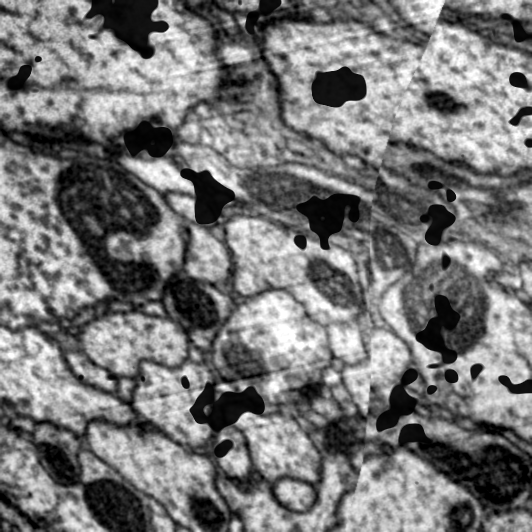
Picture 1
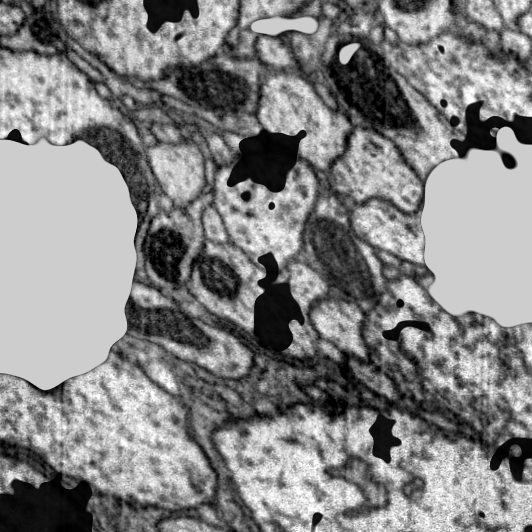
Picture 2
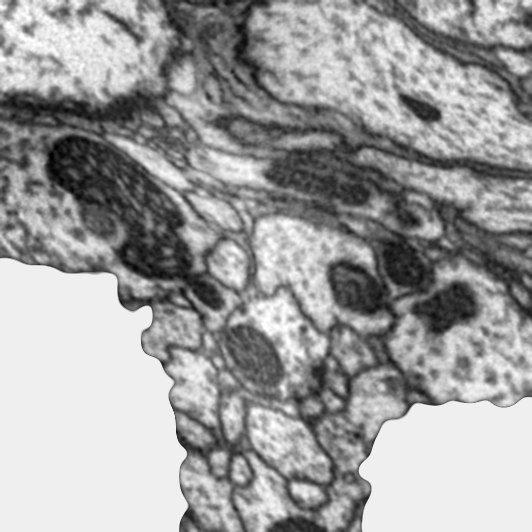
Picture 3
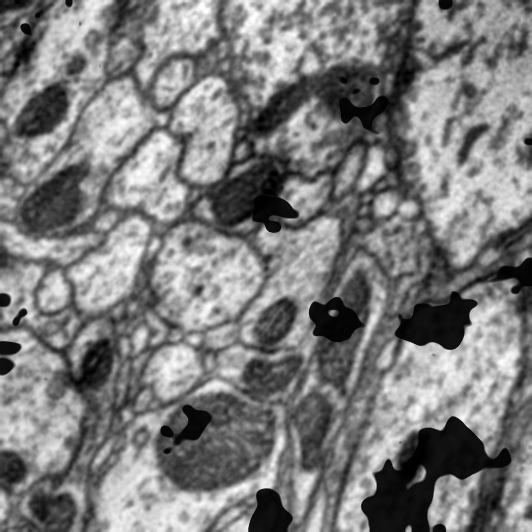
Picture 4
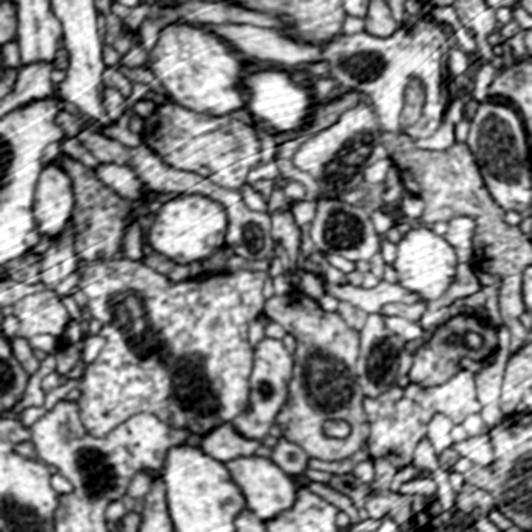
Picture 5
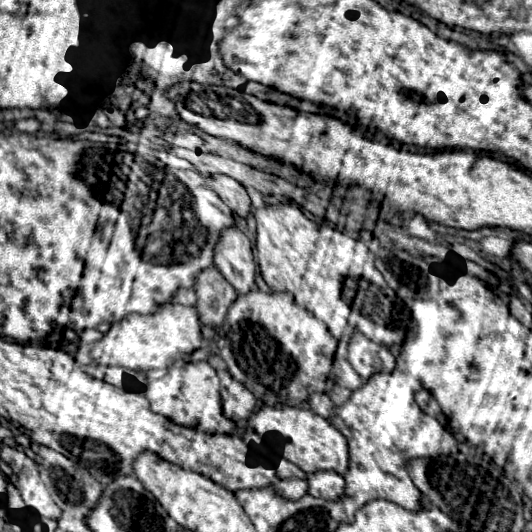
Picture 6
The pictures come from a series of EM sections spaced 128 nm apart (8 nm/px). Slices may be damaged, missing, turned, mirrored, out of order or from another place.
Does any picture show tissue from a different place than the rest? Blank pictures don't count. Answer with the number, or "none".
5

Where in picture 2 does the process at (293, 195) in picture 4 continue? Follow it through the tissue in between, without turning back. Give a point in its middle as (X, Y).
(341, 321)

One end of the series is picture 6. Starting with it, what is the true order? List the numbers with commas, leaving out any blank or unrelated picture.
6, 3, 1, 4, 2

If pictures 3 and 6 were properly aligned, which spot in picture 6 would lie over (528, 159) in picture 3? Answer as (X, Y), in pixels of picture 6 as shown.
(522, 150)

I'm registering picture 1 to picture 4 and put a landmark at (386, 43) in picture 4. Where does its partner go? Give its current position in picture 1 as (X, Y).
(42, 158)

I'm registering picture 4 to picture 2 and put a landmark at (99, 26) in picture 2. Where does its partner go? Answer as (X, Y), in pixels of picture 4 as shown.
(52, 465)

